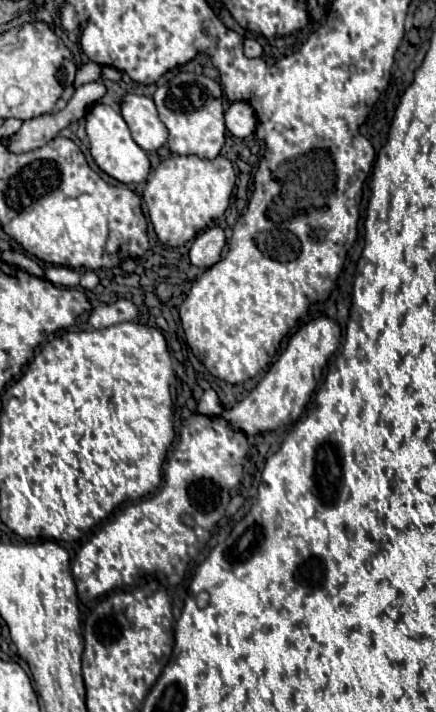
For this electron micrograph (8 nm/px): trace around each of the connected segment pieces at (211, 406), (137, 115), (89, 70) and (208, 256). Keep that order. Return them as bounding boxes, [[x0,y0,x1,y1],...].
[[198,391,222,415],[122,93,168,151],[74,61,102,88],[190,225,226,269]]

